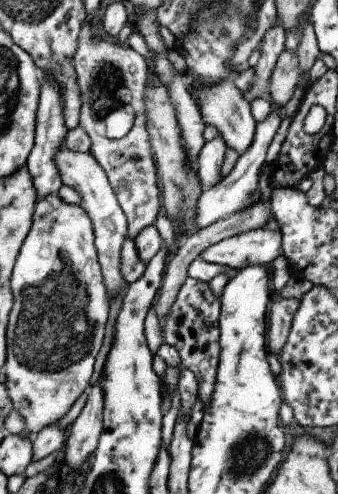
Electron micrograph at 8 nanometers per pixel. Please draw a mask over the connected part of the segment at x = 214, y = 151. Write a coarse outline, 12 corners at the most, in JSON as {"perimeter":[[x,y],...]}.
{"perimeter":[[220,135],[205,144],[198,159],[203,189],[224,180],[229,146]]}

